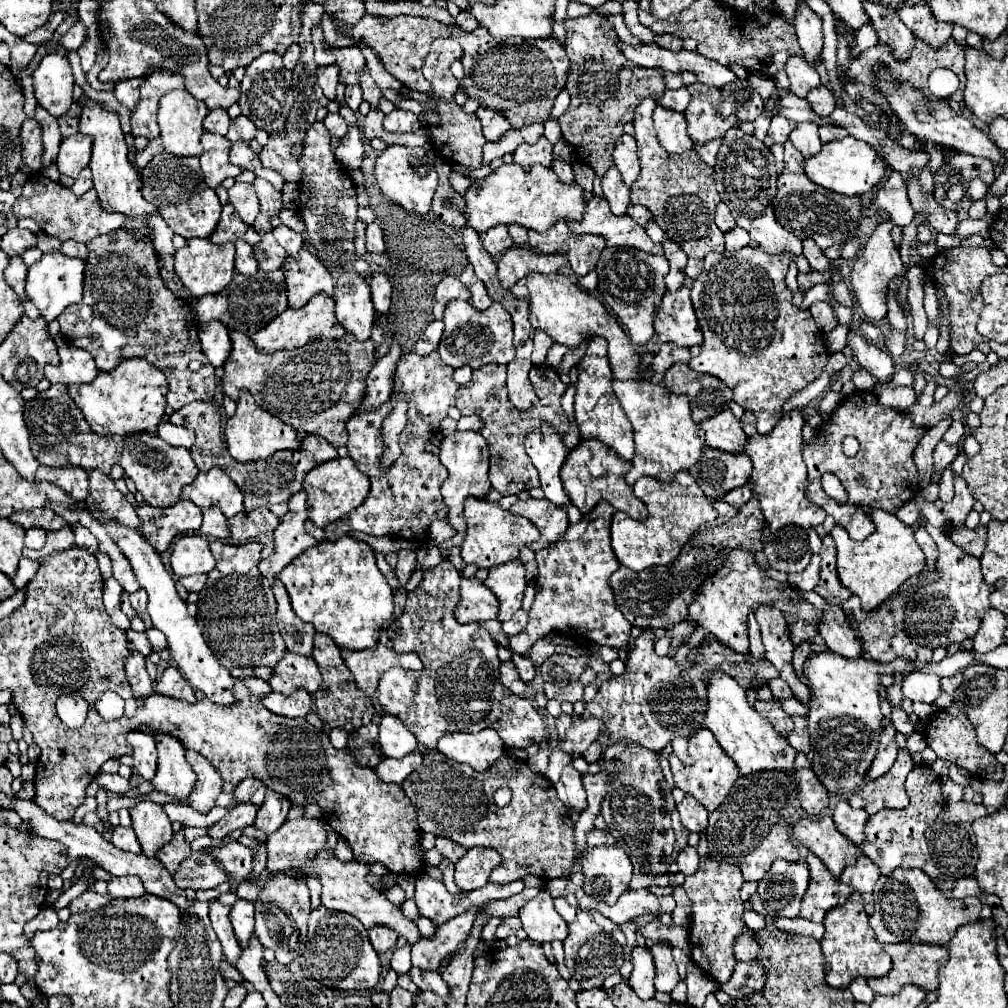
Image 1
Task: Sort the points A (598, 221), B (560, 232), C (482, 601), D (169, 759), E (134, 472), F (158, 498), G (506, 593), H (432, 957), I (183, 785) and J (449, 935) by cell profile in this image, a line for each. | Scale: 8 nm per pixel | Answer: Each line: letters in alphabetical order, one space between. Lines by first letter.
A
B
C
D I
E F
G
H J

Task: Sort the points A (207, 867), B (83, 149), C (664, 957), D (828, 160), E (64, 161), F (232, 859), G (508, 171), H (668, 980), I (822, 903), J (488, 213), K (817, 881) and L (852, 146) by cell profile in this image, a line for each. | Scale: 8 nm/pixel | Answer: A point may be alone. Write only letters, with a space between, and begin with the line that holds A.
A
B E
C H
D L
F
G J
I K

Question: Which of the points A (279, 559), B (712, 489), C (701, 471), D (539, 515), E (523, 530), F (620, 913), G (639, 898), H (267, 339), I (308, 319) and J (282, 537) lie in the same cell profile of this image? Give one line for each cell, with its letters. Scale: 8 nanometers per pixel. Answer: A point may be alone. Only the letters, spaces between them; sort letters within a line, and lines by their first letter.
A J
B C
D
E
F G
H I

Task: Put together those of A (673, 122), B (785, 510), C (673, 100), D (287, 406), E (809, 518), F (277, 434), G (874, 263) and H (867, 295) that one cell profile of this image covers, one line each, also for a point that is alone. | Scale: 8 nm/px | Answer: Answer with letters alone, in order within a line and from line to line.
A
B E
C
D
F
G H

